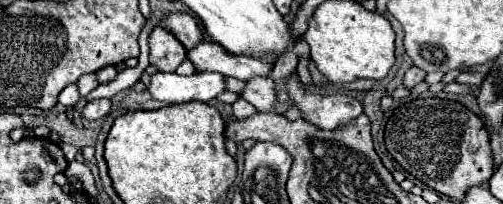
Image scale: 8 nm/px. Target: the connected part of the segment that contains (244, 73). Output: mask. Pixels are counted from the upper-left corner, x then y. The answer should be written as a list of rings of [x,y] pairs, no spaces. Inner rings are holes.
[[[202,39],[198,45],[188,49],[188,59],[196,67],[196,71],[216,71],[226,77],[236,77],[240,81],[246,81],[254,75],[268,77],[272,71],[272,67],[266,67],[266,63],[228,53],[222,47],[218,47],[218,43],[208,39]]]

